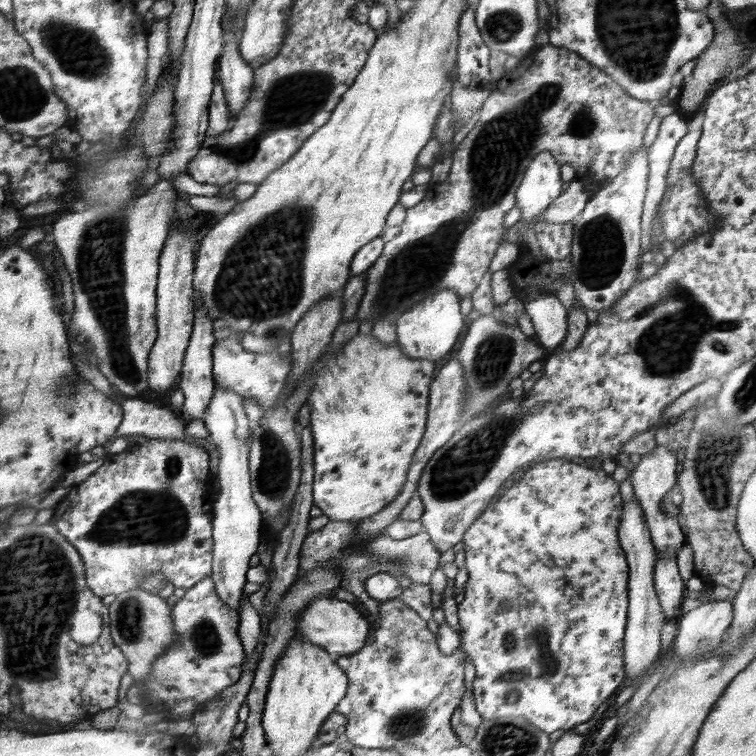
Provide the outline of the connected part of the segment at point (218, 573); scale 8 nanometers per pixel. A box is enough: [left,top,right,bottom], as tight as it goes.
[202,383,264,612]

